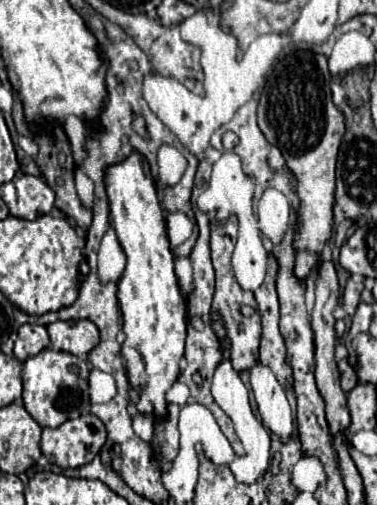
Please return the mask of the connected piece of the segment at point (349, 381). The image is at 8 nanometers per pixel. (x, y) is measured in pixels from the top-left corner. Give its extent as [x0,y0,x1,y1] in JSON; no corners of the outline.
[338,357,358,393]

